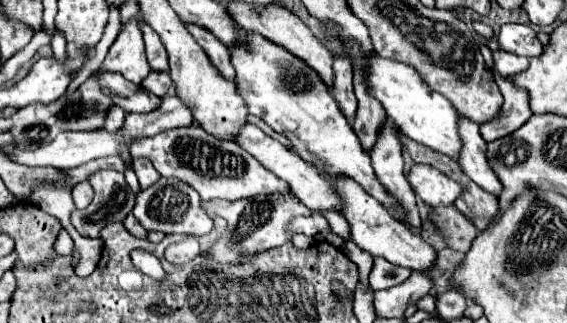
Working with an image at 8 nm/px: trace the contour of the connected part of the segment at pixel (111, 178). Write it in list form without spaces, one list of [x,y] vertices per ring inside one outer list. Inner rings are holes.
[[[95,171],[87,177],[87,181],[95,191],[93,201],[89,207],[73,211],[71,223],[83,237],[97,237],[99,229],[105,227],[105,223],[123,221],[133,211],[135,195],[119,171]]]

